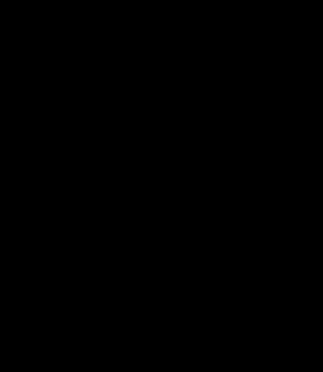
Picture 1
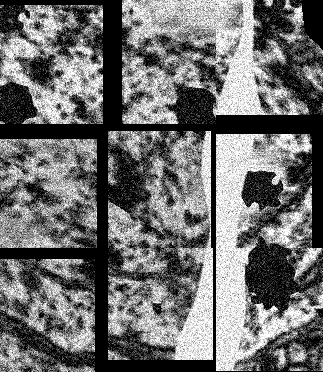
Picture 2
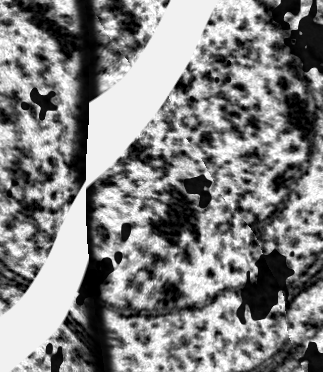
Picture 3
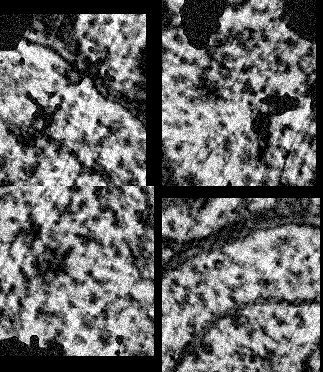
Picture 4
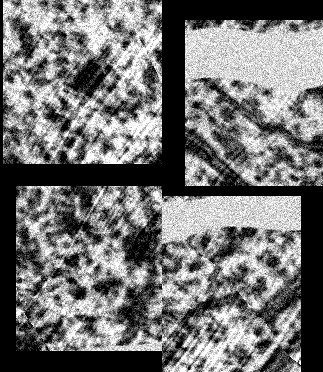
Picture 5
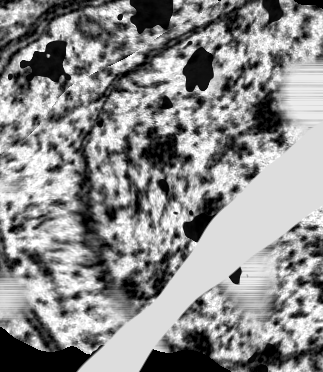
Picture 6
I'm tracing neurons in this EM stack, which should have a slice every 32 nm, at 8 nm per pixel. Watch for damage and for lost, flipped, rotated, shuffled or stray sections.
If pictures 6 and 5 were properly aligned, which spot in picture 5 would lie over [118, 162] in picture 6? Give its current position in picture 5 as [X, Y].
[183, 276]

